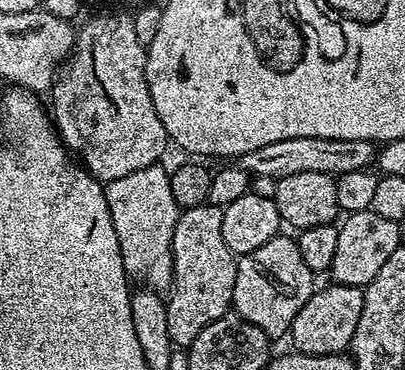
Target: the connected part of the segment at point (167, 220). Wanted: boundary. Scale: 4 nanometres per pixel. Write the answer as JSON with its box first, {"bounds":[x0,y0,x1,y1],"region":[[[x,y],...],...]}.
{"bounds":[106,165,180,289],"region":[[[162,165],[136,169],[136,173],[128,173],[128,177],[120,177],[106,187],[106,200],[127,276],[150,289],[169,288],[174,282],[172,237],[180,214],[176,197],[172,197],[170,171]]]}

